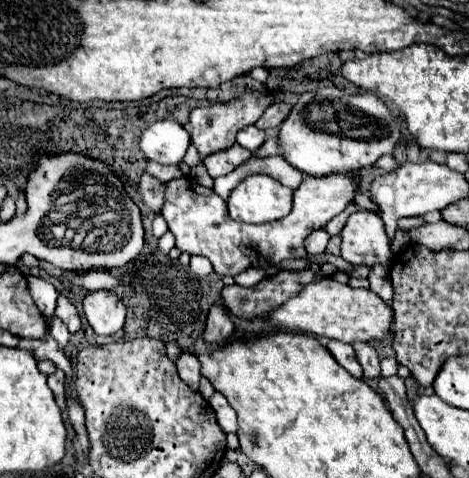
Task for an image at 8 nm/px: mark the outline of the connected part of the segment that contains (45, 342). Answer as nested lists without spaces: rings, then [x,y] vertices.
[[[51,335],[43,337],[43,339],[21,339],[17,347],[29,351],[37,361],[41,361],[41,359],[51,359],[59,369],[65,371],[65,375],[67,375],[67,383],[71,381],[71,375],[73,375],[71,361],[65,357],[63,351],[59,351],[57,341],[55,341]]]

